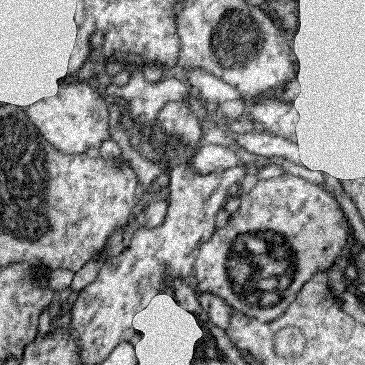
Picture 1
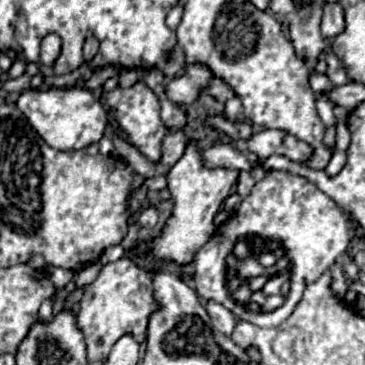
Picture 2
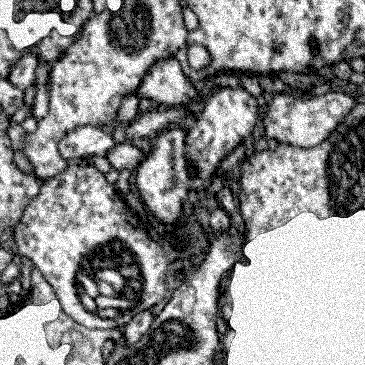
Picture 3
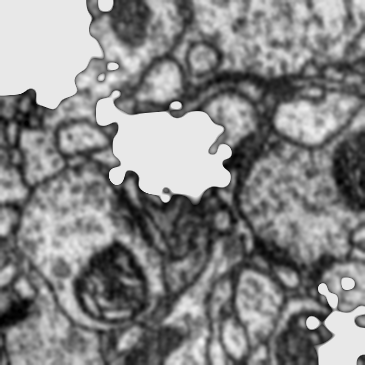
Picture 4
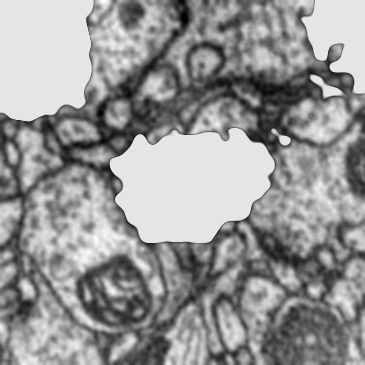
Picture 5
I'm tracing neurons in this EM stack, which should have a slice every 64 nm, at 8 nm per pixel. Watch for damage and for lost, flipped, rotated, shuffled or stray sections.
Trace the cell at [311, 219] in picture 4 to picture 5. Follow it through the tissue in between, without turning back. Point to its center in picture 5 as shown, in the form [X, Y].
[301, 194]

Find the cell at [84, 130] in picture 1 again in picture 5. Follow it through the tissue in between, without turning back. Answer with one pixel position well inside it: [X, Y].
[320, 120]

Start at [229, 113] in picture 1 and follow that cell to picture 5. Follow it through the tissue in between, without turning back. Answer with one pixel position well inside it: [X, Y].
[116, 114]

